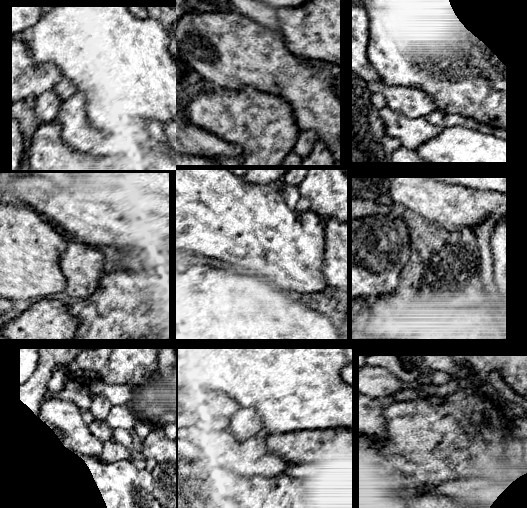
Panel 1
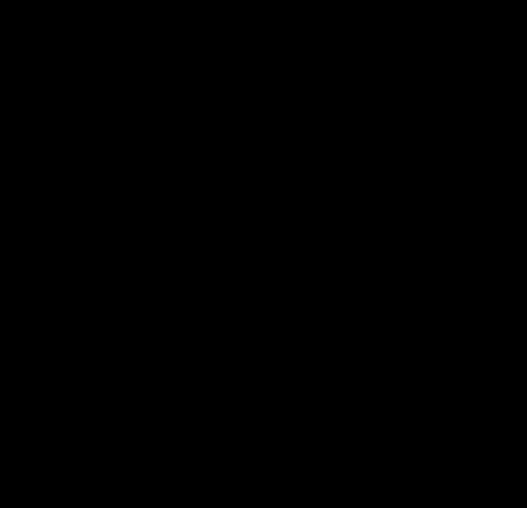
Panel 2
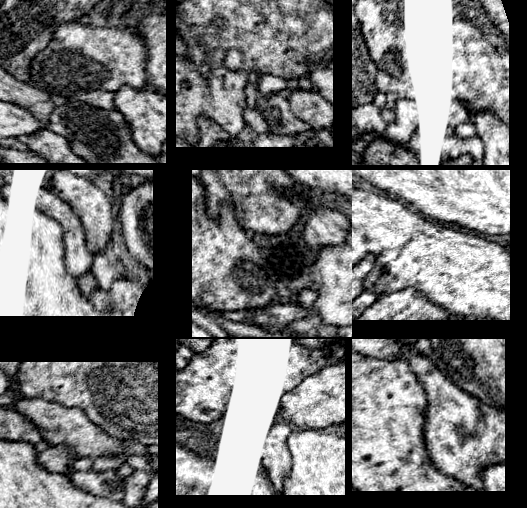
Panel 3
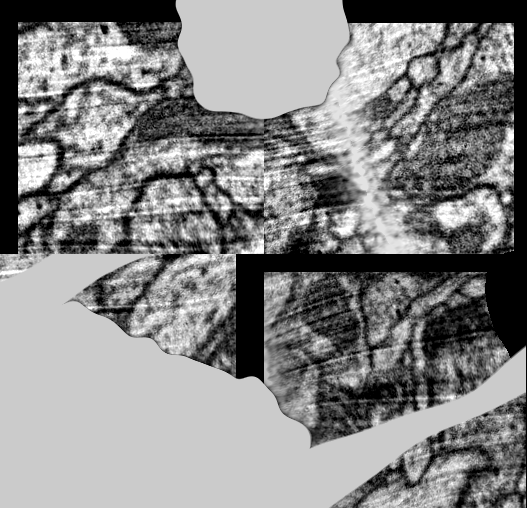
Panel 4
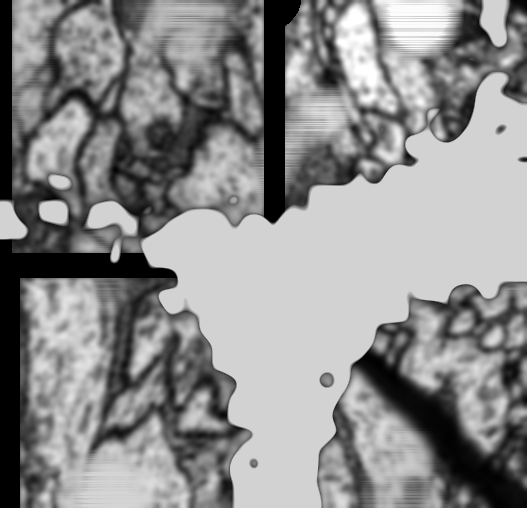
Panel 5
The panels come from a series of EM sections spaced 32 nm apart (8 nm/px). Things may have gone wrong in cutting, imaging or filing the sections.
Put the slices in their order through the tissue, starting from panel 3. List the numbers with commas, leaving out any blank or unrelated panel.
3, 1, 4, 5

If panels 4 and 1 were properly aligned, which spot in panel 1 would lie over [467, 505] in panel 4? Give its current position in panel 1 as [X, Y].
[322, 440]

